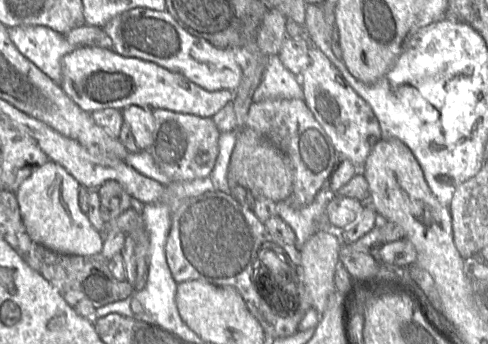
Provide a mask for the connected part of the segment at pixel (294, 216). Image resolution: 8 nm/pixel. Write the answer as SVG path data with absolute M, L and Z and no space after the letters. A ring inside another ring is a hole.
M324 185L314 201L302 209L294 209L286 203L276 203L277 214L293 229L296 235L295 245L302 246L319 230L319 223L325 225L325 212L329 201L335 196L331 187Z

